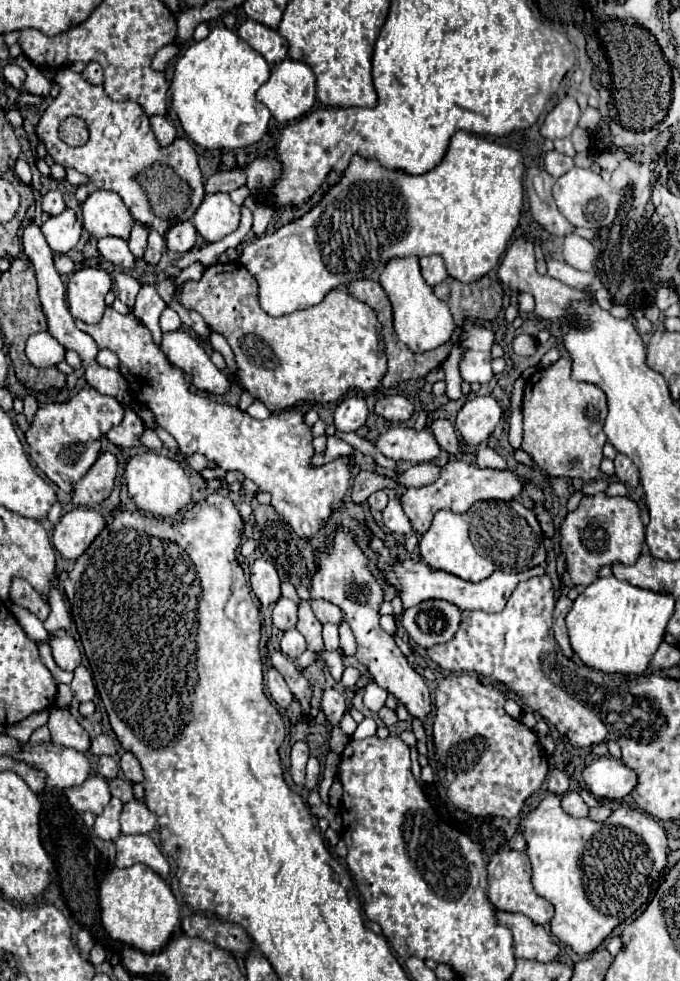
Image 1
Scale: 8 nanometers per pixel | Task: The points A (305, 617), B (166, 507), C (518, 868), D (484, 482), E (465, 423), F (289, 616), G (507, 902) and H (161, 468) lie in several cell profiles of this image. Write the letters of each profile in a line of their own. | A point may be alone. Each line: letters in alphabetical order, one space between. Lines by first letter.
A
B H
C G
D
E
F

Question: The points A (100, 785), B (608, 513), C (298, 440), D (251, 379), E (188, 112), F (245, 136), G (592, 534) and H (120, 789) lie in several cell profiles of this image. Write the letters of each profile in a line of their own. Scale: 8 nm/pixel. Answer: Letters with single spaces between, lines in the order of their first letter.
A
B G
C
D
E F
H

